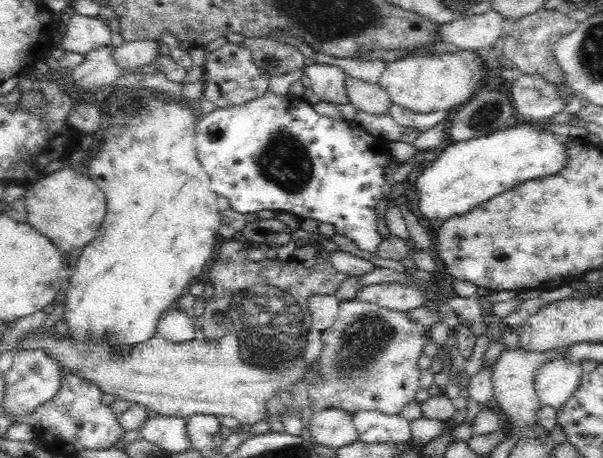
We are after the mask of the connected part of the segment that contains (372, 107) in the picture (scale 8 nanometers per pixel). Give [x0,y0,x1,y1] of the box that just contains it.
[344,77,390,114]

